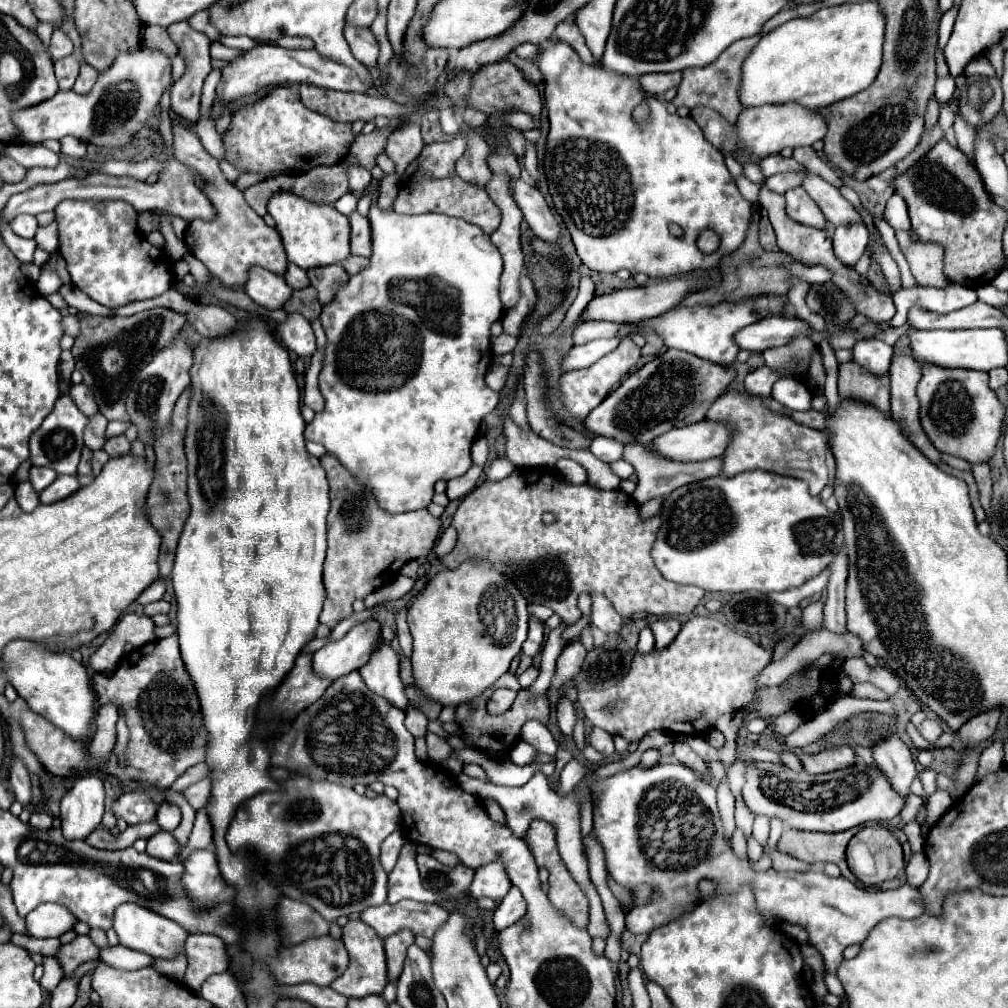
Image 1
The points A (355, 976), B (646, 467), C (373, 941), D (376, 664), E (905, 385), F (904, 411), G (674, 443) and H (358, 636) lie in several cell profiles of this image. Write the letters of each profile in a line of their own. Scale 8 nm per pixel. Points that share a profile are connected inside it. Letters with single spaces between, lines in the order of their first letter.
A C
B
D
E F
G
H

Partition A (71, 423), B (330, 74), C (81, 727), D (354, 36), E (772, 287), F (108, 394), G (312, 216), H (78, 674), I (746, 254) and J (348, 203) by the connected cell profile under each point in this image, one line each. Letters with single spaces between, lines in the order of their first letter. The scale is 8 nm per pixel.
A
B
C H
D
E I
F
G
J

